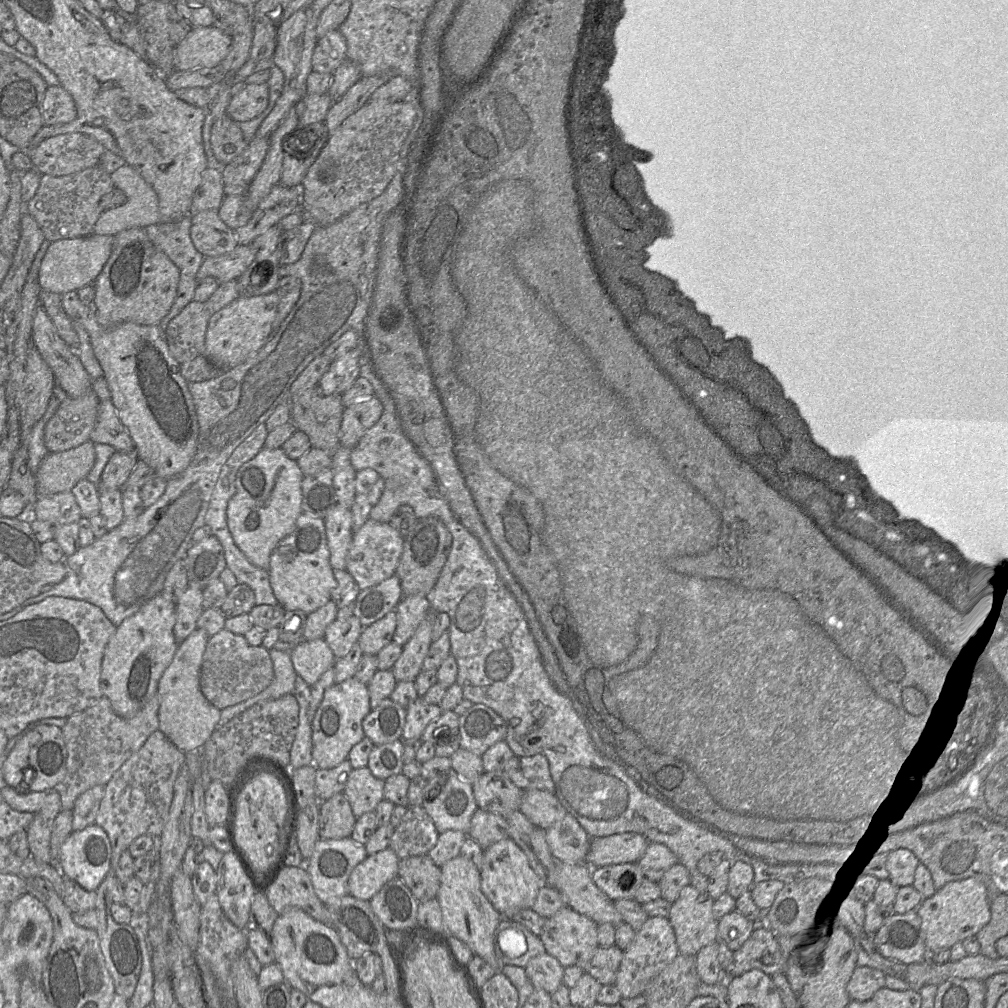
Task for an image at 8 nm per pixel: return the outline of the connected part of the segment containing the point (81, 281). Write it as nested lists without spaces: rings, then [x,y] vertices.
[[[91,235],[52,242],[41,262],[39,284],[42,290],[64,294],[95,282],[111,255],[114,237]]]

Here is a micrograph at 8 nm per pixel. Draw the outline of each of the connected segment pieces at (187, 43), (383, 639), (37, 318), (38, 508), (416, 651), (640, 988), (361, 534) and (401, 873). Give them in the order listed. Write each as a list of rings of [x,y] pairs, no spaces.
[[[192,27],[175,48],[174,67],[192,70],[216,66],[227,56],[231,43],[231,35],[217,27]]]
[[[396,610],[367,627],[363,627],[358,643],[363,654],[377,655],[386,645],[393,641],[397,626]]]
[[[42,306],[35,311],[31,341],[52,369],[56,385],[66,392],[67,397],[80,397],[91,388],[92,378],[86,372],[77,349],[72,349],[60,337]]]
[[[72,492],[53,495],[40,494],[31,506],[34,519],[49,522],[54,529],[54,540],[60,545],[64,557],[73,555],[80,547],[78,528],[82,517]]]
[[[433,612],[418,626],[414,635],[403,646],[400,657],[396,660],[392,672],[397,682],[415,681],[422,671],[422,663],[431,645]]]
[[[651,917],[636,931],[630,946],[624,955],[616,975],[614,985],[622,999],[643,995],[648,984],[664,970],[679,954],[676,937],[667,917]]]
[[[369,518],[360,528],[354,530],[346,558],[346,570],[361,590],[375,586],[396,573],[404,546],[402,536],[390,522],[381,523]]]
[[[426,855],[412,856],[398,863],[398,877],[419,901],[436,898],[441,882],[441,869]]]

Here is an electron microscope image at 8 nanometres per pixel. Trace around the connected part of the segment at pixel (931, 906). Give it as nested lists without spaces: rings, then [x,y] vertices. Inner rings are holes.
[[[974,877],[945,884],[930,898],[923,899],[916,912],[921,919],[921,930],[928,953],[950,949],[954,944],[975,936],[991,918],[986,887]]]

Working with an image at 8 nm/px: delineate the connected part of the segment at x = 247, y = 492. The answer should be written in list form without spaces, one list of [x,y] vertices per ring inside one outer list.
[[[262,448],[259,453],[244,463],[237,472],[235,492],[230,498],[226,515],[229,531],[236,546],[255,566],[268,571],[273,550],[295,528],[302,510],[302,473],[297,461],[286,456],[281,448]]]

